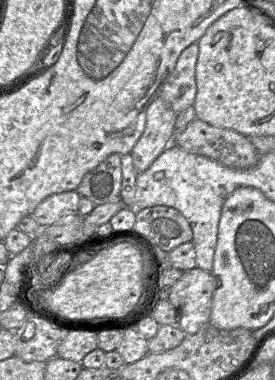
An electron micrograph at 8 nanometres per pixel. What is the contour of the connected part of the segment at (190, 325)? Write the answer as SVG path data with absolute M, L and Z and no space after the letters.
M199 267L184 271L179 280L170 288L168 300L178 311L178 326L187 334L195 334L210 321L212 298L217 279Z

